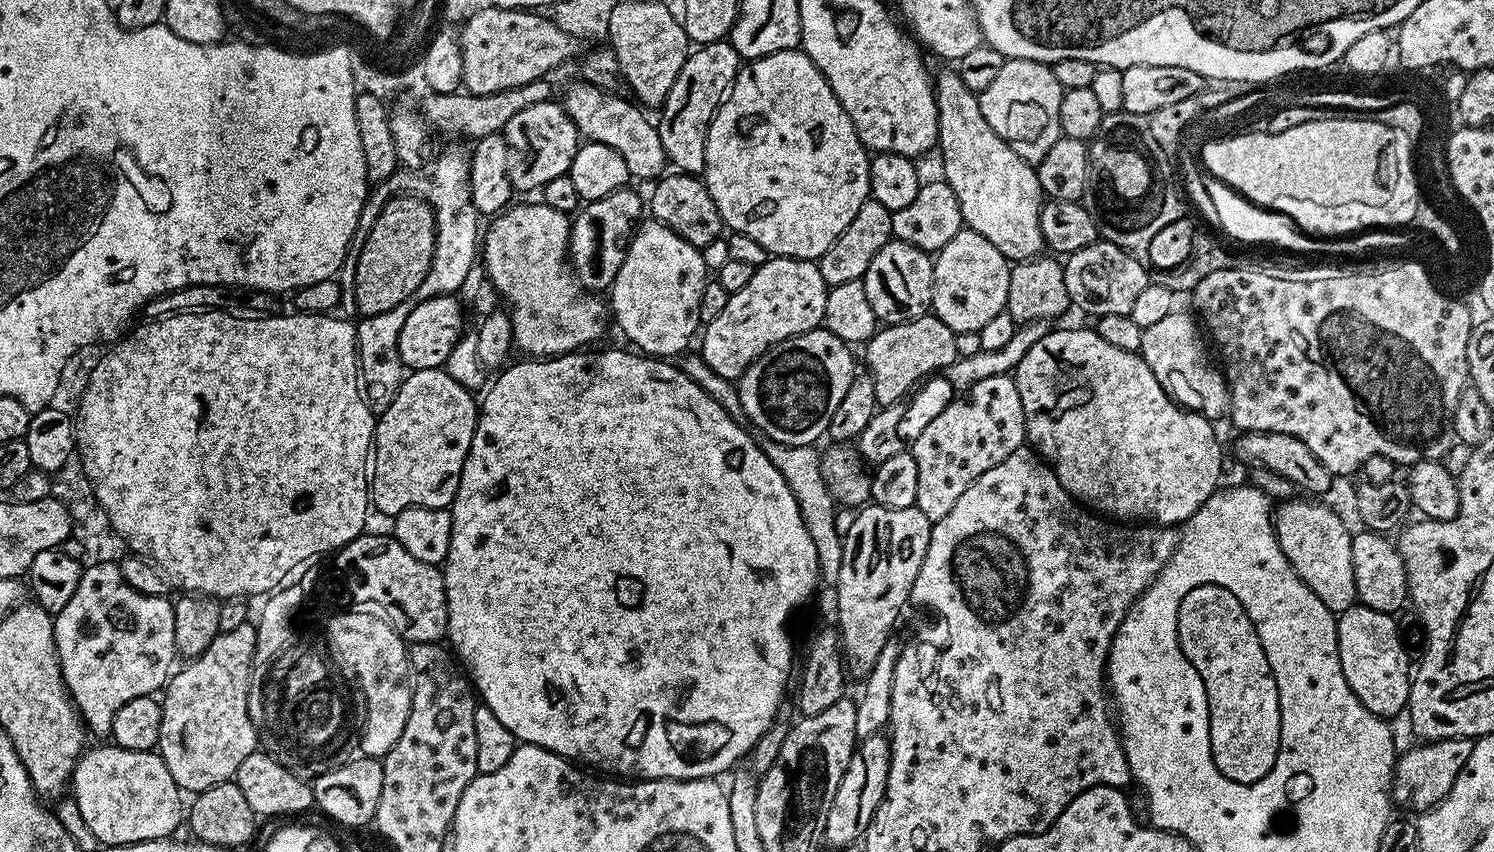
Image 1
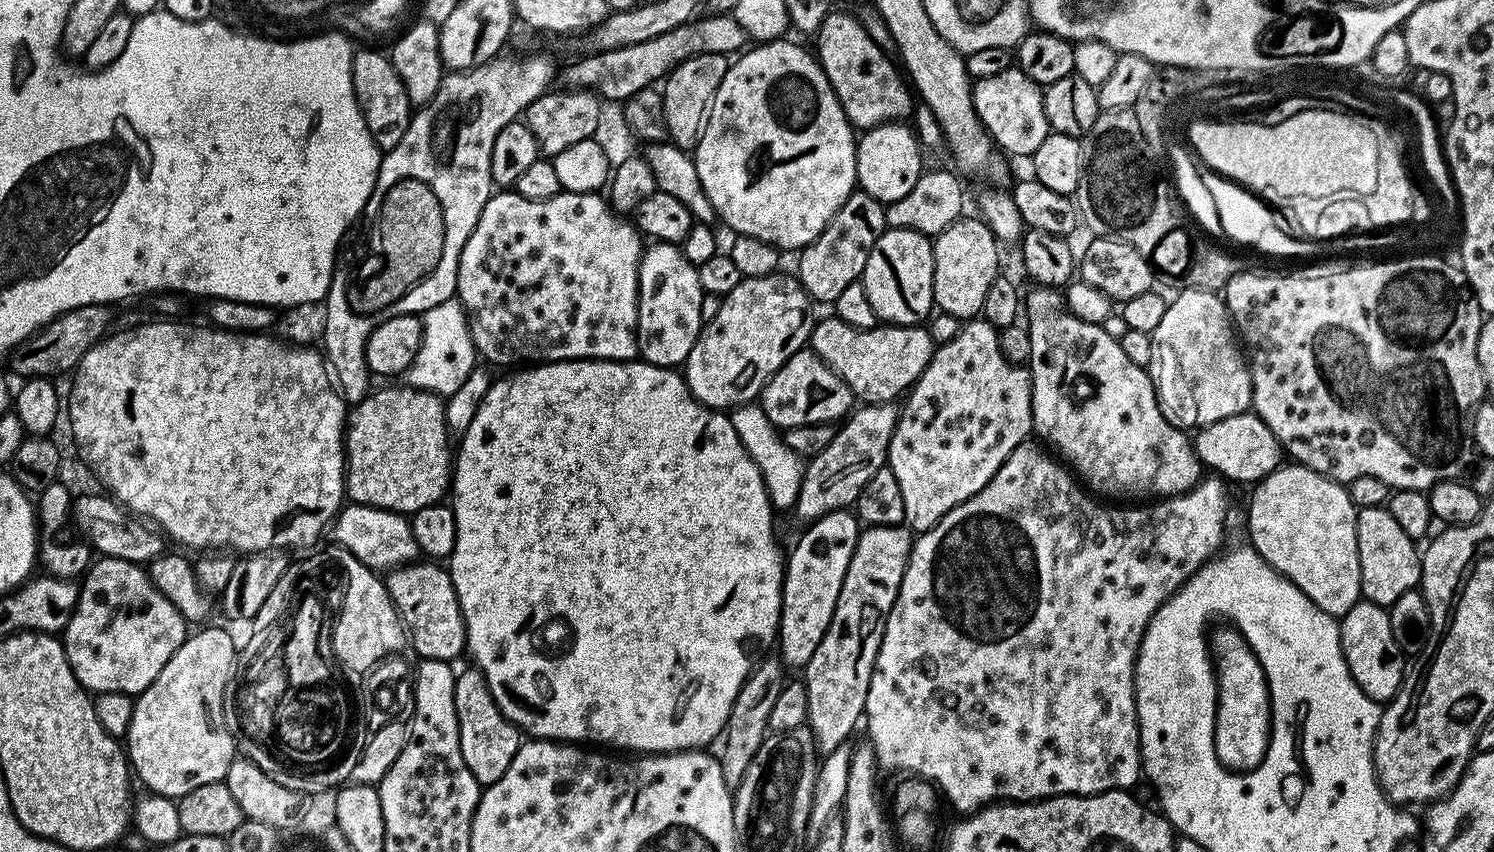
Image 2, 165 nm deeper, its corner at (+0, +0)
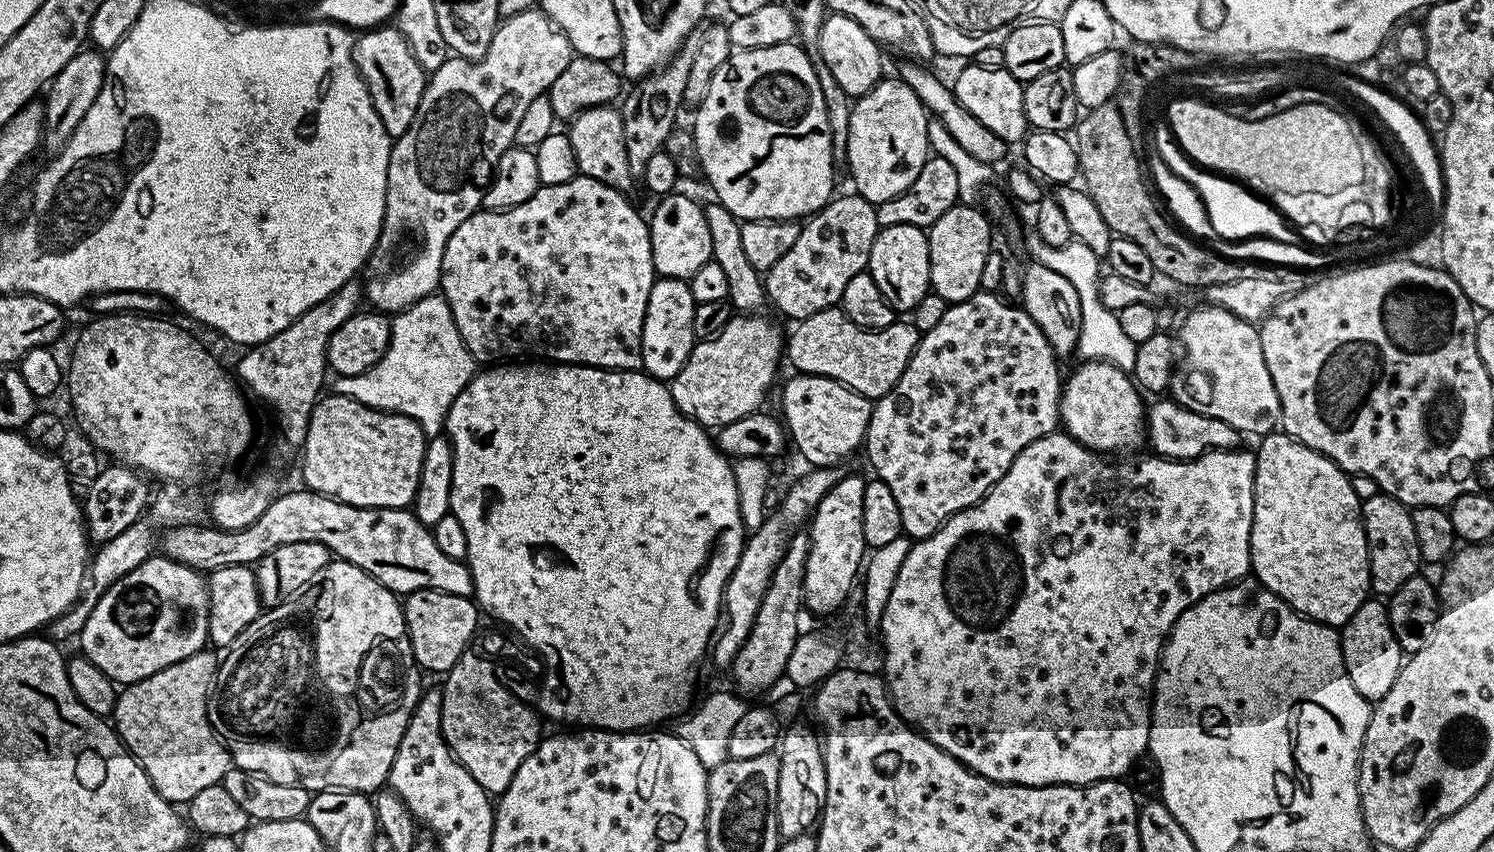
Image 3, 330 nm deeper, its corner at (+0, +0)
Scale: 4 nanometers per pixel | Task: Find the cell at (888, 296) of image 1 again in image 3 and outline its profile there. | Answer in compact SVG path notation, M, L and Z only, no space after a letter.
M918 226L881 228L874 238L868 259L868 273L878 282L878 290L897 313L908 314L930 290L930 246L928 233Z

